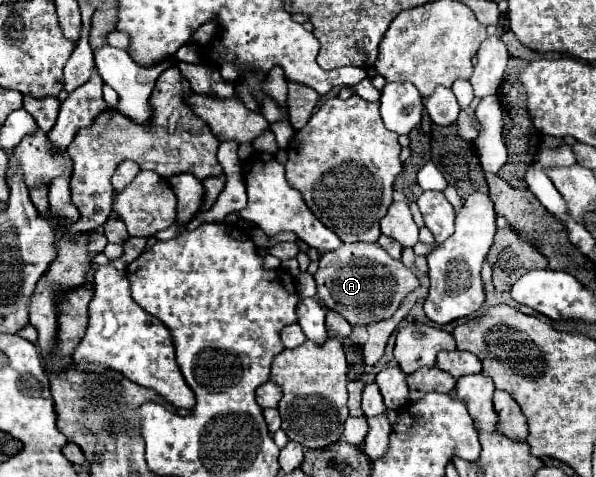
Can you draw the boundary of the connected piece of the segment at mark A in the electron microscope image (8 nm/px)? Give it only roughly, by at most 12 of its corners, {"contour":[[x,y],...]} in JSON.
{"contour":[[377,242],[321,254],[319,302],[351,326],[391,318],[419,286]]}

